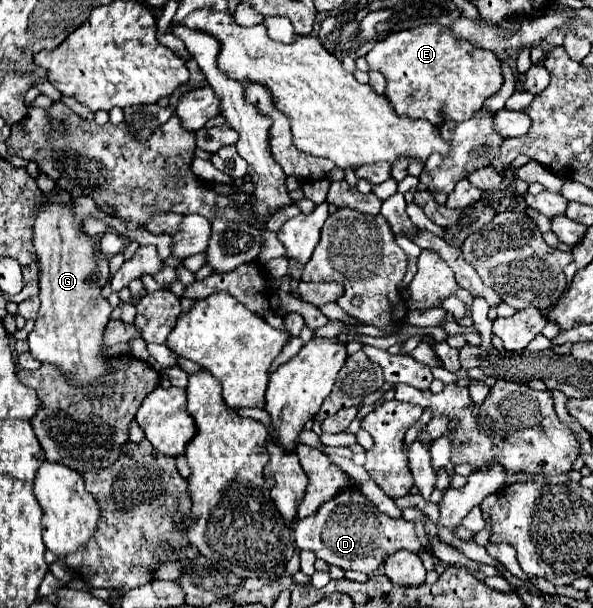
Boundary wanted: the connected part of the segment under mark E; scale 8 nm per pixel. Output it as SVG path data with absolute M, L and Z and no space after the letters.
M420 25L392 33L366 53L366 61L372 71L380 71L386 77L384 95L398 115L426 119L436 127L448 119L470 119L504 83L502 65L494 53L458 39L444 25Z

